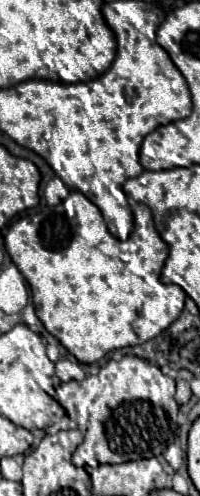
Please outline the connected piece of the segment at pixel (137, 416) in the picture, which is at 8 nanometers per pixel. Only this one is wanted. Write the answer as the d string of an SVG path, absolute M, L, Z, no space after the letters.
M123 357L121 361L109 361L99 369L97 375L89 375L83 381L62 383L56 389L56 400L65 409L69 418L77 423L84 440L72 455L72 463L77 467L96 467L101 463L125 463L135 459L159 457L165 453L169 439L177 431L179 405L175 401L175 381L161 373L161 369L139 357Z

